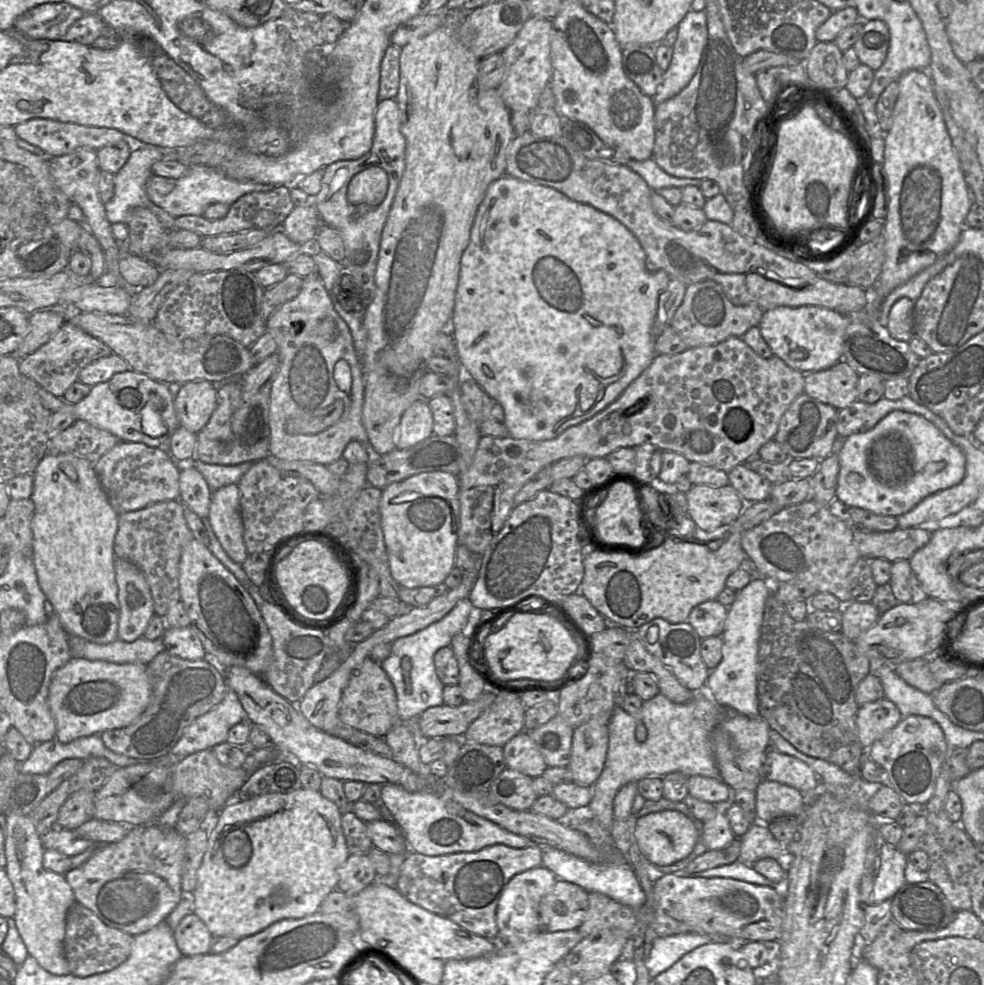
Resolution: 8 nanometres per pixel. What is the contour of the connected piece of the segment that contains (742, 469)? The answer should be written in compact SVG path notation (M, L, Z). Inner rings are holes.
M745 463L733 468L728 476L729 484L739 492L747 504L770 498L773 484Z

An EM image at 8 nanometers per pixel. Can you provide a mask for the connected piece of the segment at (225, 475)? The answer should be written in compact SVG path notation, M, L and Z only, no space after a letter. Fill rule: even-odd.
M195 458L188 464L193 465L202 474L211 492L214 492L223 486L237 484L254 462L247 461L237 465L218 465L204 463Z

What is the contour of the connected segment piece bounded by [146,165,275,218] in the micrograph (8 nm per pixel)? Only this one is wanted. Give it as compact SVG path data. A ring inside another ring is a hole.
M191 165L188 167L186 175L179 179L152 175L146 184L146 191L152 203L162 208L173 218L177 218L185 215L203 216L204 211L210 204L219 202L230 206L247 193L266 192L274 187L271 184L250 180L236 180L218 169L205 165Z

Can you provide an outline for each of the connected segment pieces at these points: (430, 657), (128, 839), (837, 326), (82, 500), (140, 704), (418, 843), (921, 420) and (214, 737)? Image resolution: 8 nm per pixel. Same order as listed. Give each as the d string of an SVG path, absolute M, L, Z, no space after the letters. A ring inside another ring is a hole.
M465 598L438 622L391 643L391 654L380 665L395 688L400 723L412 722L427 709L445 705L444 684L437 676L434 655L439 649L450 646L452 638L462 632L472 608L470 600Z
M157 824L133 826L121 840L106 844L85 863L67 871L64 876L76 902L91 910L108 927L136 936L165 921L185 897L182 874L186 848L187 837L176 828L164 828Z
M819 306L776 307L764 310L759 323L761 335L774 356L803 373L826 370L842 360L846 315Z
M47 453L33 472L33 477L34 487L30 497L35 505L32 558L39 586L70 636L79 636L98 644L113 642L118 639L120 611L114 567L114 540L119 515L111 506L94 465L86 458L70 453Z
M72 657L54 673L49 687L48 704L56 723L55 737L62 743L69 743L80 737L123 728L133 723L147 708L152 696L146 667L138 663L119 664Z
M382 785L381 799L394 823L401 828L410 851L426 856L441 856L459 852L476 852L485 847L502 844L525 848L531 841L511 833L497 824L463 808L452 800L442 800L431 793L410 793L398 785Z
M895 410L870 430L843 439L837 447L840 471L836 498L849 507L898 517L925 497L950 488L965 476L963 451L924 417Z
M228 686L222 702L194 720L168 754L180 761L199 751L213 749L227 741L230 729L244 720L245 709L236 692Z

